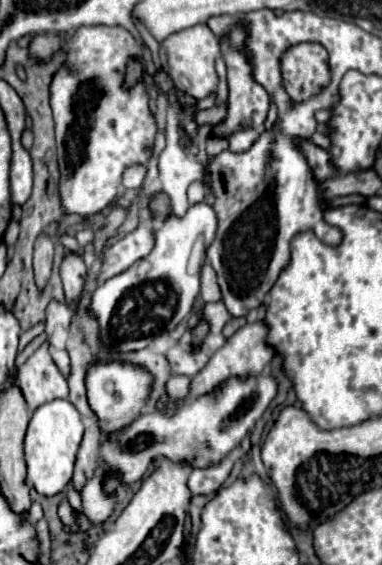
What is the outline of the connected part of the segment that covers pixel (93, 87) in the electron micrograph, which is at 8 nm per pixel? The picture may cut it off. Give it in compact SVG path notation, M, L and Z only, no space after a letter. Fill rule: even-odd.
M79 27L65 47L65 65L57 71L51 83L51 107L55 117L55 137L57 137L57 157L61 169L59 193L61 203L67 213L93 215L105 209L117 195L121 185L123 169L135 163L147 163L153 149L153 139L157 133L155 117L147 107L147 89L137 83L133 89L123 89L123 71L129 57L139 57L139 45L133 35L123 27Z

